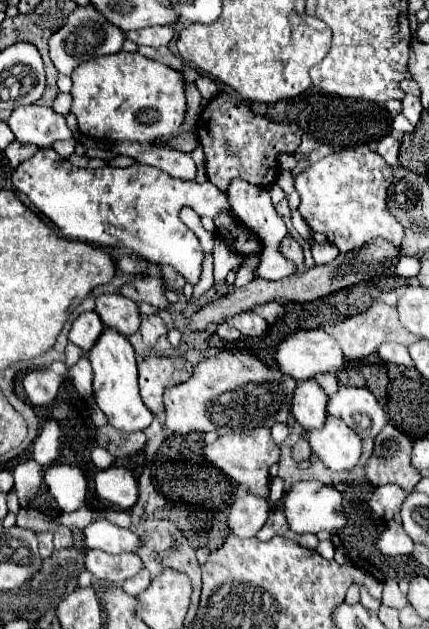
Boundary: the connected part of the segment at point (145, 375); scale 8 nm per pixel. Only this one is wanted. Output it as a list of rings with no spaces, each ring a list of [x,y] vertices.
[[[147,356],[139,362],[139,388],[145,406],[159,414],[163,412],[163,392],[165,388],[177,386],[191,376],[191,370],[183,358],[167,356]]]

